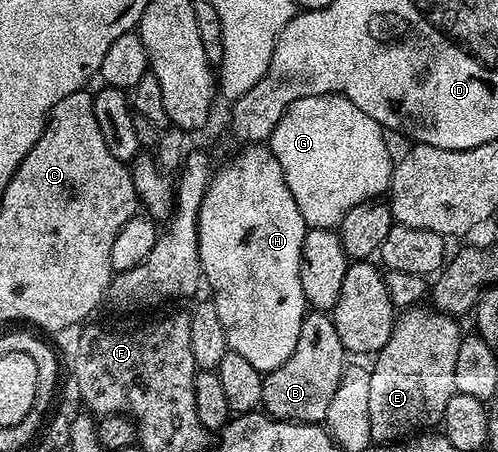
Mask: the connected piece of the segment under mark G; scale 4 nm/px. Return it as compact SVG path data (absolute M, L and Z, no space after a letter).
M344 96L297 98L297 102L287 107L273 130L269 147L277 162L281 162L281 174L285 174L289 194L293 194L293 202L297 202L297 210L301 210L301 218L308 228L338 229L350 208L382 197L382 192L384 195L390 189L393 155L387 149L386 138L385 129Z

